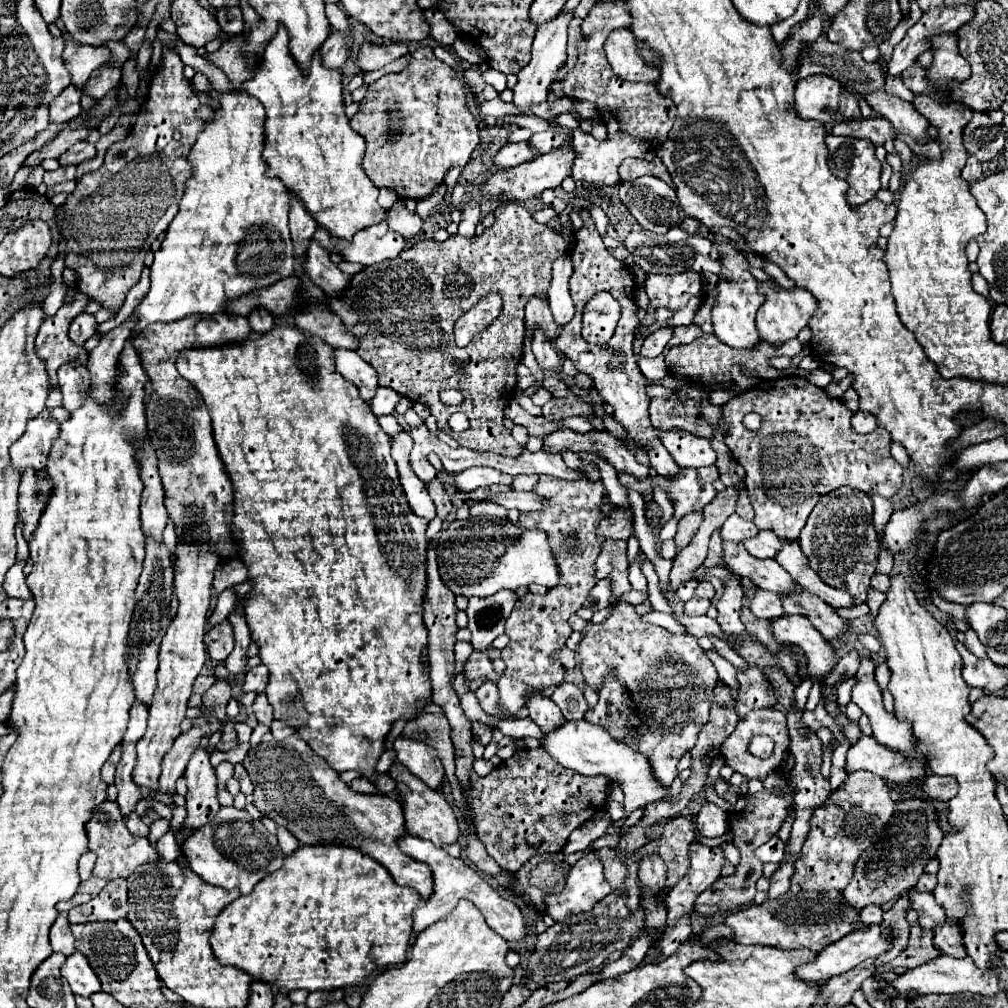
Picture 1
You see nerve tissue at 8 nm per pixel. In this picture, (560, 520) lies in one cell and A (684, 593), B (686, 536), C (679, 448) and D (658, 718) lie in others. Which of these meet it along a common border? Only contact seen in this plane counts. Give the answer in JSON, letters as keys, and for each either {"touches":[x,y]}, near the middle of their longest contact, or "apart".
{"A":"apart","B":"apart","C":"apart","D":{"touches":[599,553]}}

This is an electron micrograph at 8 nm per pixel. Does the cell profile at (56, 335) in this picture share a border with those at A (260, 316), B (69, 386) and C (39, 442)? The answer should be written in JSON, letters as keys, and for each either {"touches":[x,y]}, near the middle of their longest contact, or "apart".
{"A":"apart","B":{"touches":[58,378]},"C":{"touches":[54,406]}}

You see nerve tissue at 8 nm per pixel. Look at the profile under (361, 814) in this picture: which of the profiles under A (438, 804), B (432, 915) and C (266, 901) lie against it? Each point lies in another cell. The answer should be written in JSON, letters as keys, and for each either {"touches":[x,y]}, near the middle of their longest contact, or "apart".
{"A":{"touches":[402,810]},"B":{"touches":[418,861]},"C":{"touches":[371,858]}}

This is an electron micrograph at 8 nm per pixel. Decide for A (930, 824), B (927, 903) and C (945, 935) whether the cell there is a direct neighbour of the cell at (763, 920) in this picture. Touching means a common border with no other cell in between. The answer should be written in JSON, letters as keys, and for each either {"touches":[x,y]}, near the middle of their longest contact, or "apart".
{"A":{"touches":[849,903]},"B":"apart","C":"apart"}

